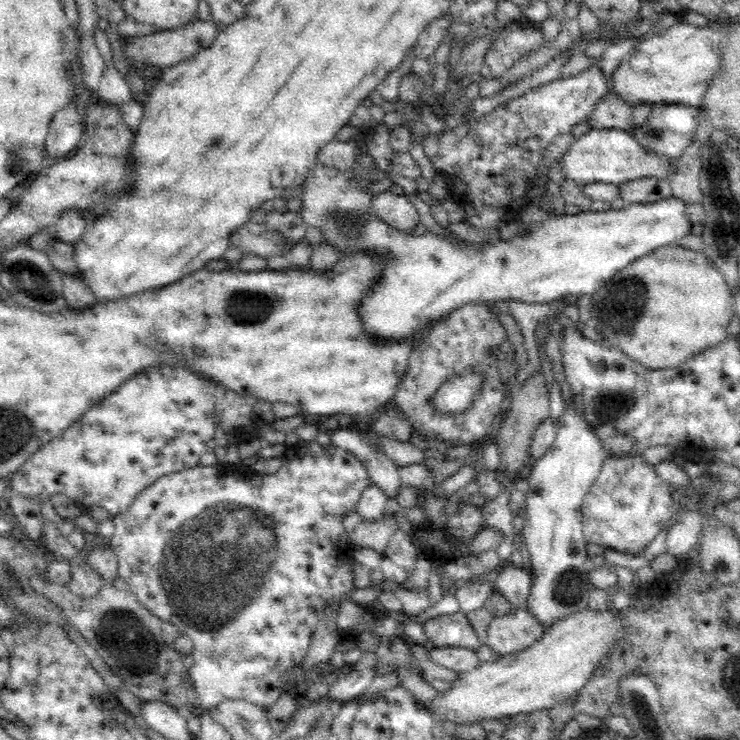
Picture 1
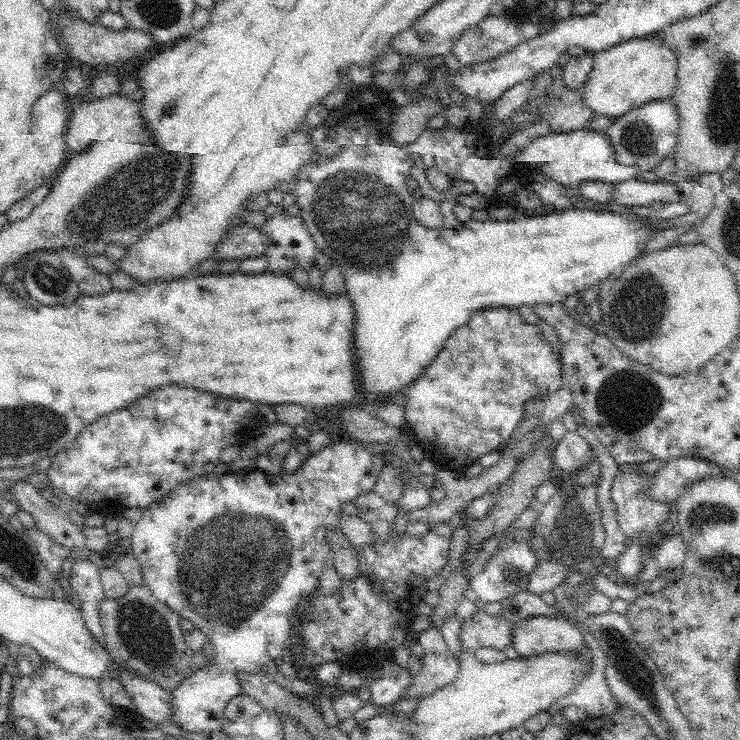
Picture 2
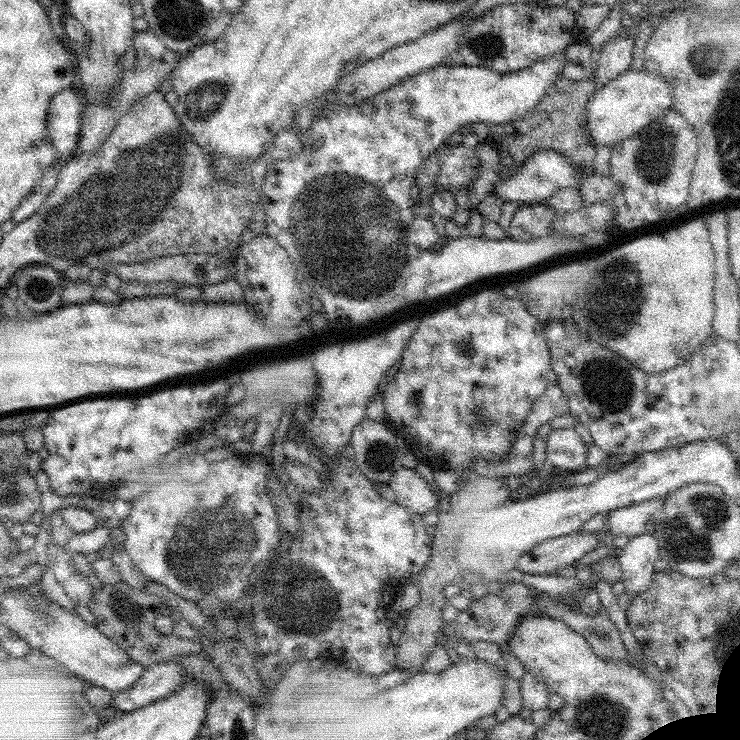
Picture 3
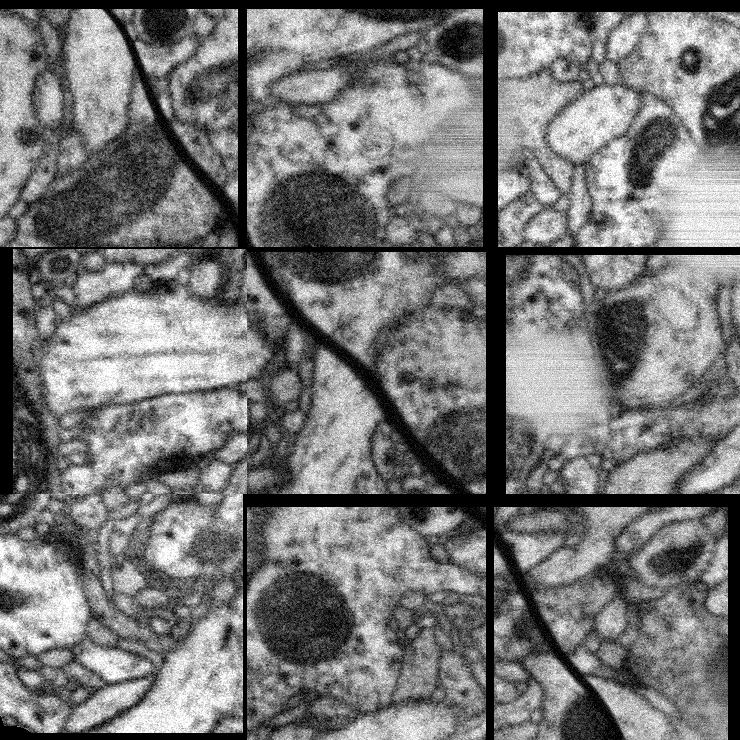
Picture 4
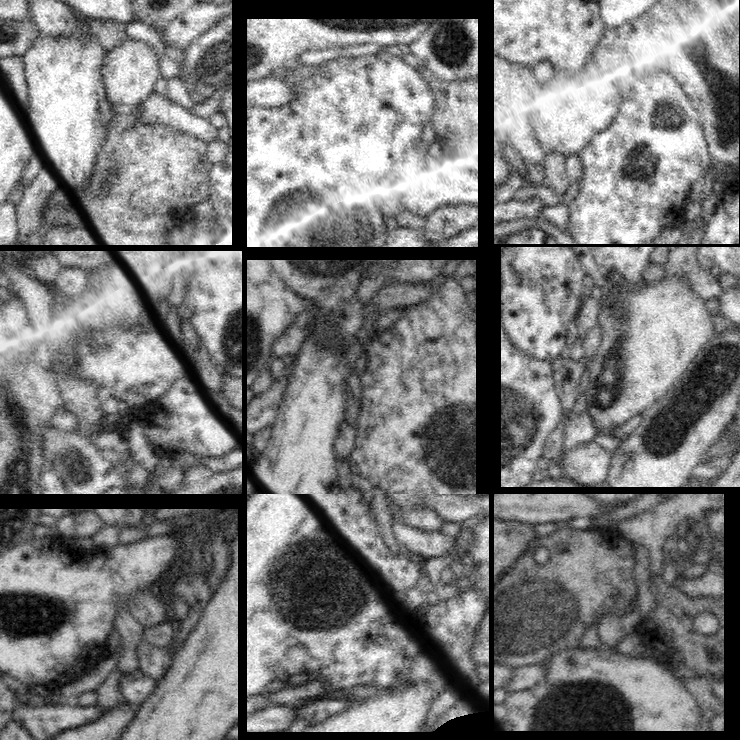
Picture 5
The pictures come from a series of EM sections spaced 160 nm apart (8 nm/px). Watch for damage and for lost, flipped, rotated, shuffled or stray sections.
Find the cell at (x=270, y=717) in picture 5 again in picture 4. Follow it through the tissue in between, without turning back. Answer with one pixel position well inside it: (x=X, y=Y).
(x=292, y=739)

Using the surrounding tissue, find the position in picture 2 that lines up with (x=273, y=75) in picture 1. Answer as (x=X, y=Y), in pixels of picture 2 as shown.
(x=257, y=73)

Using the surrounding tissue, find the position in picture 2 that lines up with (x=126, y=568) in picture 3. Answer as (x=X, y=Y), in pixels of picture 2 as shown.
(x=145, y=583)

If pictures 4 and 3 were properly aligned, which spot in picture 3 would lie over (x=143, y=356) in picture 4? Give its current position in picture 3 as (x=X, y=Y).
(x=125, y=379)

